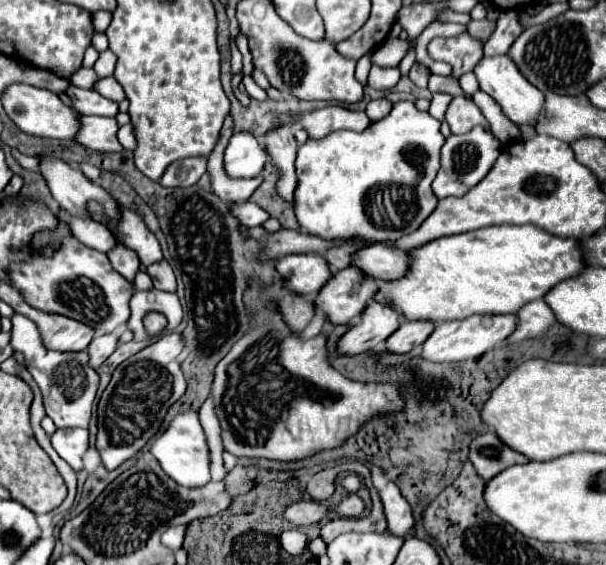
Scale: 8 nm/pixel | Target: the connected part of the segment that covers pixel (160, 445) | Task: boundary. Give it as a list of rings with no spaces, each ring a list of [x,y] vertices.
[[[180,413],[172,419],[168,429],[152,443],[150,453],[160,463],[162,471],[182,487],[202,487],[210,481],[206,439],[198,421],[198,413]]]

